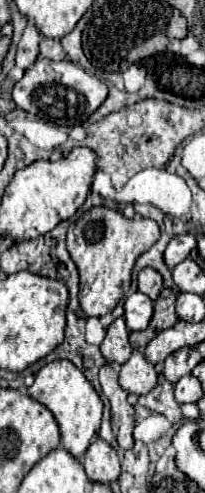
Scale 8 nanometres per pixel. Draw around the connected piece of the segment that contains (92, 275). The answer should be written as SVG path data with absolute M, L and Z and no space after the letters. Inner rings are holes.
M91 207L79 215L79 219L69 227L67 249L79 267L79 301L87 317L101 317L115 309L131 287L131 271L137 257L155 245L157 239L159 225L153 219L139 215L129 219L119 209L111 207Z

